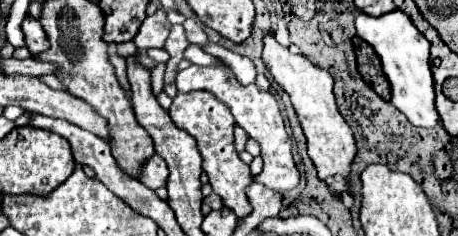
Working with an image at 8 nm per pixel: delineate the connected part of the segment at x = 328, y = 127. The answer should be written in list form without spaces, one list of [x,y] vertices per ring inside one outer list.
[[[267,35],[263,39],[263,43],[265,43],[263,45],[263,63],[273,73],[273,79],[291,97],[291,103],[299,115],[301,127],[307,137],[309,157],[313,159],[313,163],[319,171],[319,179],[323,179],[323,183],[327,183],[331,193],[337,197],[341,197],[345,193],[353,195],[351,185],[349,185],[349,173],[351,173],[351,163],[357,155],[357,145],[355,145],[353,131],[349,129],[349,125],[345,123],[343,115],[337,109],[331,73],[319,69],[317,65],[307,61],[307,57],[303,57],[303,55],[291,55],[289,49],[279,45],[273,35]]]

